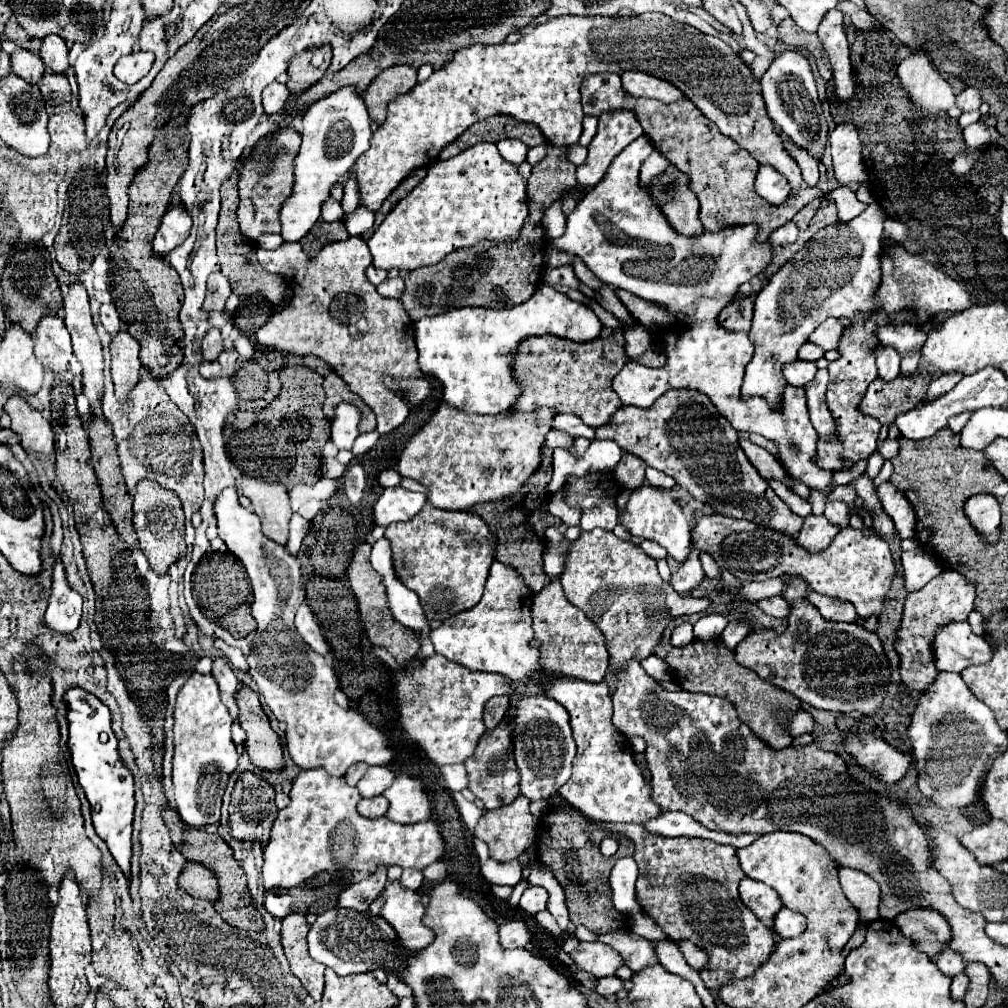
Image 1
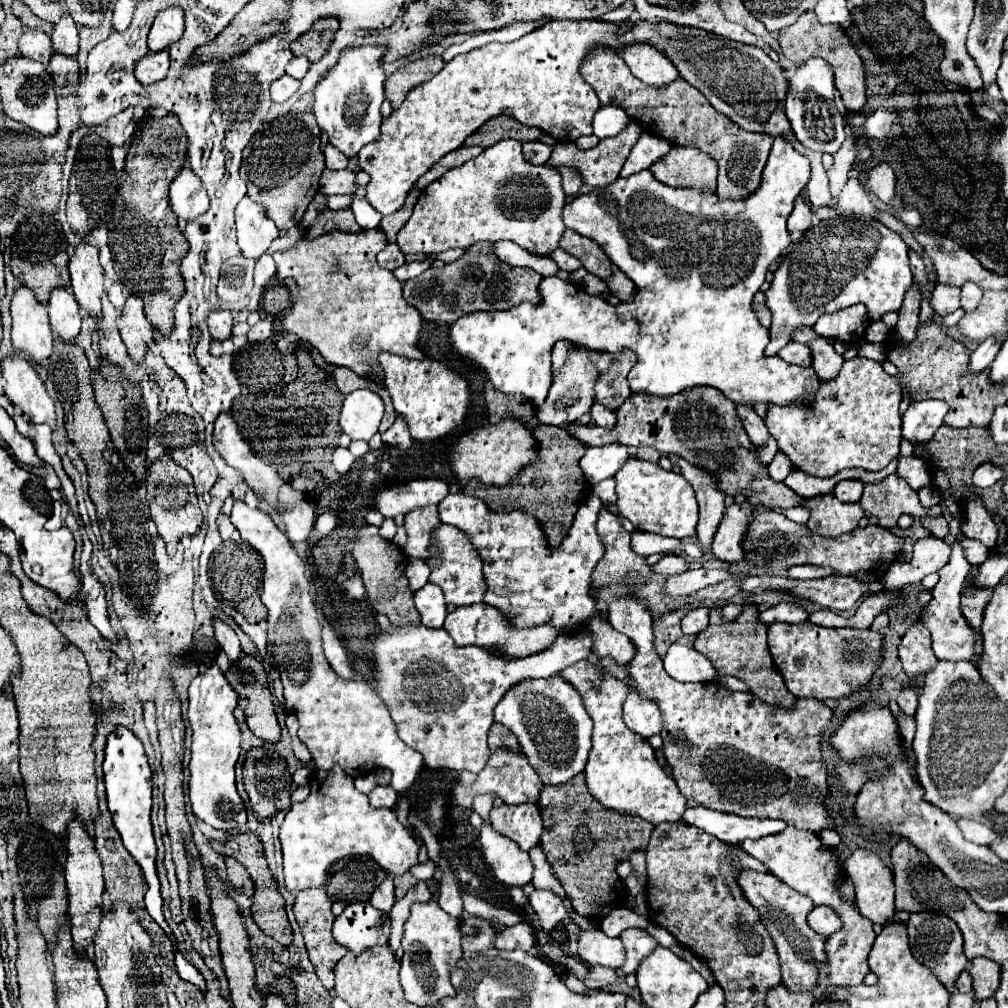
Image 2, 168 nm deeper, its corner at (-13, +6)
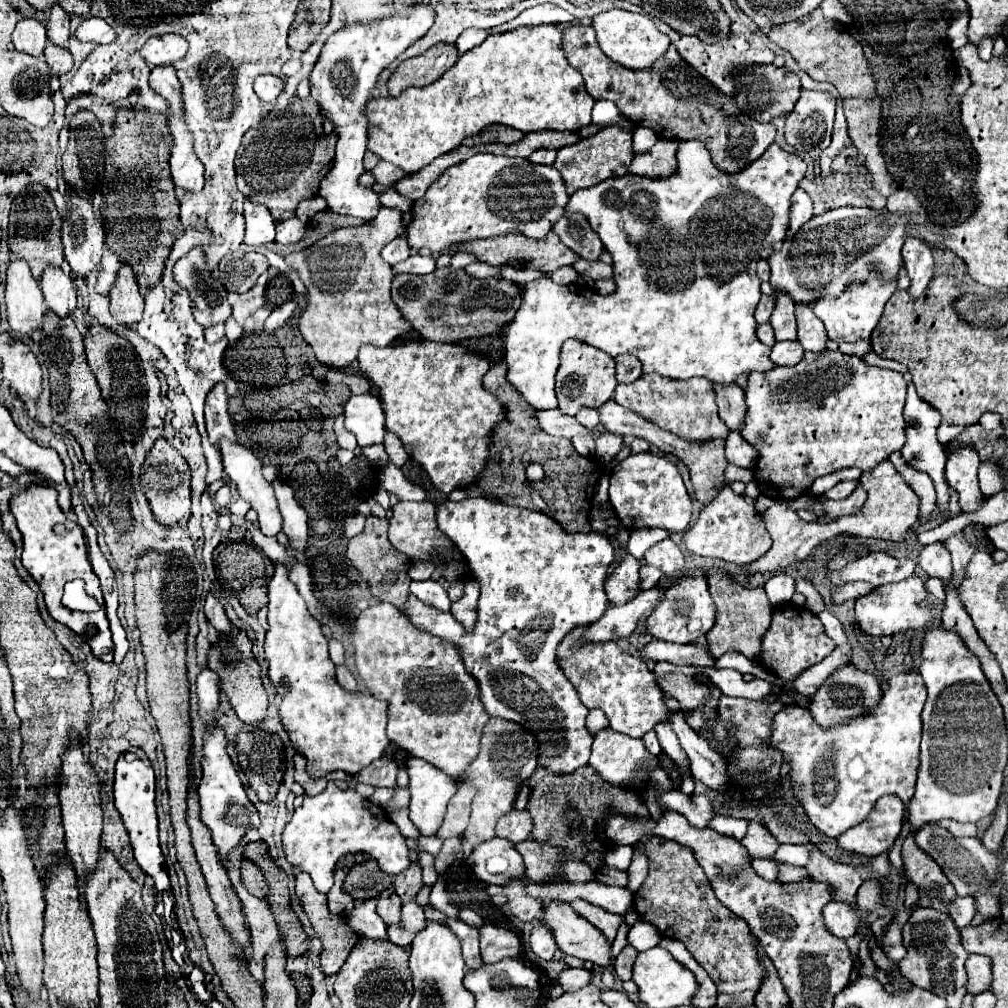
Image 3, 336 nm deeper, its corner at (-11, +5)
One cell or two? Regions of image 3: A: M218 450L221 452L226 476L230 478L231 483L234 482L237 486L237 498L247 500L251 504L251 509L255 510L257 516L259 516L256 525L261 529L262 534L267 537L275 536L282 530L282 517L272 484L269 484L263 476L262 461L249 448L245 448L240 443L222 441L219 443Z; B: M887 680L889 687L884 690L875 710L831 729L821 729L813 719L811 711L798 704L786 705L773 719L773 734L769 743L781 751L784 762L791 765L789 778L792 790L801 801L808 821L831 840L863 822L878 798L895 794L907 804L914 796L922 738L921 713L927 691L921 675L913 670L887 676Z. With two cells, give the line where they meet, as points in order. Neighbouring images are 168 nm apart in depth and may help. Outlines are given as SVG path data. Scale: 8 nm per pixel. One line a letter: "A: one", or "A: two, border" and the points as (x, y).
A: one
B: one

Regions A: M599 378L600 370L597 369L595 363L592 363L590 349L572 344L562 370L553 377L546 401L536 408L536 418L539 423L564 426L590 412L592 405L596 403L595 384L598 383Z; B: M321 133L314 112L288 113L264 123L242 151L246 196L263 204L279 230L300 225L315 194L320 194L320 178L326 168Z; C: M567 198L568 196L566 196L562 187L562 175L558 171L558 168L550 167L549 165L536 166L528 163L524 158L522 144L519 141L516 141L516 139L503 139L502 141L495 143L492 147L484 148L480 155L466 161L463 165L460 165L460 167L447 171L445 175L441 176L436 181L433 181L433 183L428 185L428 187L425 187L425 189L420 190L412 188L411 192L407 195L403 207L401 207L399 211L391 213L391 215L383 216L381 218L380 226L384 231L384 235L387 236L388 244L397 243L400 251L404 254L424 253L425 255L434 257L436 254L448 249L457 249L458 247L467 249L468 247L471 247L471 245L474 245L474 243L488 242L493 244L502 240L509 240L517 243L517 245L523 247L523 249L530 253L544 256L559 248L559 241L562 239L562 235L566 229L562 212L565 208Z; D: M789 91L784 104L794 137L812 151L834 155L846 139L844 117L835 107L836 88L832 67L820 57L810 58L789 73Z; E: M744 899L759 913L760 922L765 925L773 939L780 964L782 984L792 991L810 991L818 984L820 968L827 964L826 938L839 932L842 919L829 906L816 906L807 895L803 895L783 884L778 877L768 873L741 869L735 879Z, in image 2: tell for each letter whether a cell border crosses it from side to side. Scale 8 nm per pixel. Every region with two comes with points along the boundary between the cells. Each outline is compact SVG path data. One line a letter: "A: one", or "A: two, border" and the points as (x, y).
A: one
B: one
C: two, border (421, 190), (409, 218), (396, 234), (396, 242)
D: one
E: two, border (816, 906), (806, 916), (806, 922), (813, 930), (825, 938)

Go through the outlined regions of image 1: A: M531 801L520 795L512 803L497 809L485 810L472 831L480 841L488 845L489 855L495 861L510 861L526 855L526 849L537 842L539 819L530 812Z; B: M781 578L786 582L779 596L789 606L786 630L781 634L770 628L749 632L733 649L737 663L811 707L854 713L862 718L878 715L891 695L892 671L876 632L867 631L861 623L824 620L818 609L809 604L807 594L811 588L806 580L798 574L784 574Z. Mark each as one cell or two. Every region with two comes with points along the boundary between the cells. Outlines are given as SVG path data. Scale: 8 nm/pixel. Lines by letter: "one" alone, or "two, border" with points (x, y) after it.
A: one
B: one

